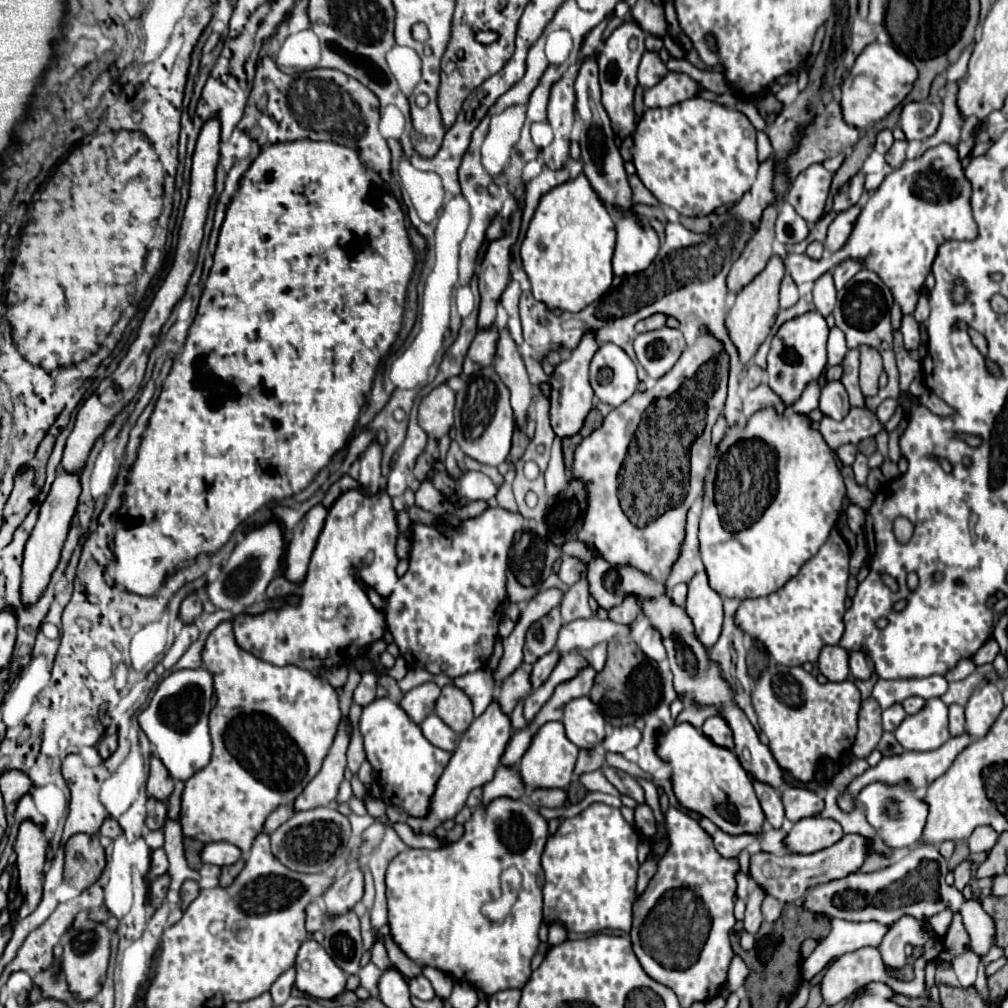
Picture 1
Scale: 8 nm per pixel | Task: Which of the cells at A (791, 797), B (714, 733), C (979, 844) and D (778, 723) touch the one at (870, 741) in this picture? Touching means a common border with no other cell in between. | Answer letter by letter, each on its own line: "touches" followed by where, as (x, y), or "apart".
A: apart
B: apart
C: apart
D: touches (857, 725)

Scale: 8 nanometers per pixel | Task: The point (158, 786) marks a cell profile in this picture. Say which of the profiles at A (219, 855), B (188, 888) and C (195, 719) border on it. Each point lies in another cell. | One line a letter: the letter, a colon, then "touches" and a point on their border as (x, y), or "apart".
A: apart
B: apart
C: touches (164, 766)

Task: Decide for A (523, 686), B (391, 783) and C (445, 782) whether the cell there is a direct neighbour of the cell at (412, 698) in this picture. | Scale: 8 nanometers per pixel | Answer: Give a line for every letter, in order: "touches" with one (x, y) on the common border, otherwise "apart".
A: apart
B: touches (406, 714)
C: apart

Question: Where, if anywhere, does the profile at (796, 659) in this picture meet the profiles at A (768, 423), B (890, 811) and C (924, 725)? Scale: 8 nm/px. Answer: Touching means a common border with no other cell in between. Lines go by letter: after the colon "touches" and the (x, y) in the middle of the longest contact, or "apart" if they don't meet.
A: touches (794, 575)
B: apart
C: apart

